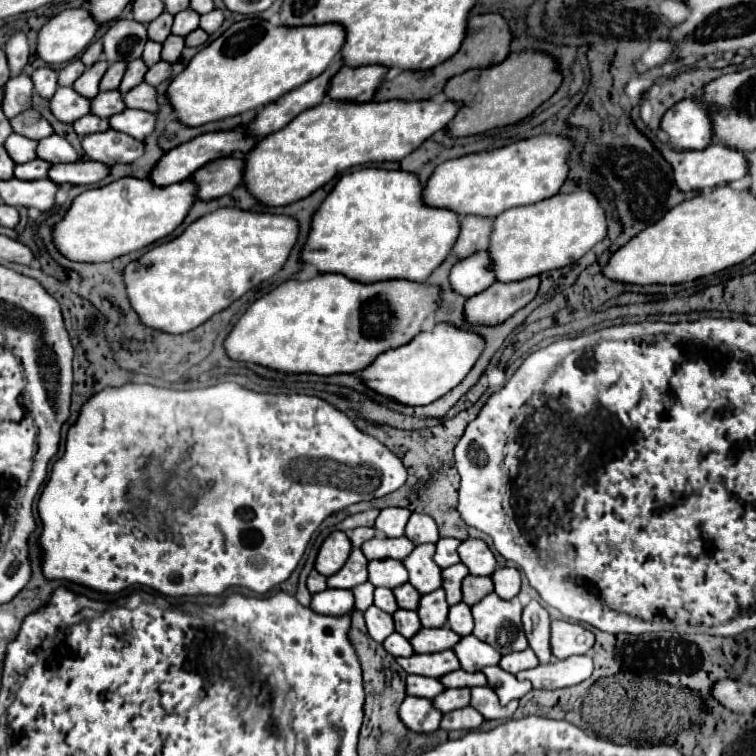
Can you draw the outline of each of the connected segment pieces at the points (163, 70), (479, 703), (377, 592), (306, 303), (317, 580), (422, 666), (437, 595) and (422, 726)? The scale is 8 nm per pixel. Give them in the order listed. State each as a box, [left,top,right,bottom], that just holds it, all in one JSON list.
[[144,61,172,87],[470,687,518,719],[374,587,398,613],[224,273,440,375],[308,571,326,593],[396,651,460,679],[416,589,448,627],[398,697,442,733]]

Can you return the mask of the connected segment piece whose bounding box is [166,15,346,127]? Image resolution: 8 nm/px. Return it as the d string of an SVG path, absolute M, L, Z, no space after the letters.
M256 15L244 17L192 57L188 67L168 85L166 97L172 103L176 119L186 127L254 111L318 77L340 53L344 37L344 29L336 23L282 27L270 25Z

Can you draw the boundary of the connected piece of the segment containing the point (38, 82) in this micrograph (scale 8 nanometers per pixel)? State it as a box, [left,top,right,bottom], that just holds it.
[32,67,58,99]

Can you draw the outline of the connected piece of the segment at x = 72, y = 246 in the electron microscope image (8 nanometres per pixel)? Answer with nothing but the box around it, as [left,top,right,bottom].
[52,177,196,263]

